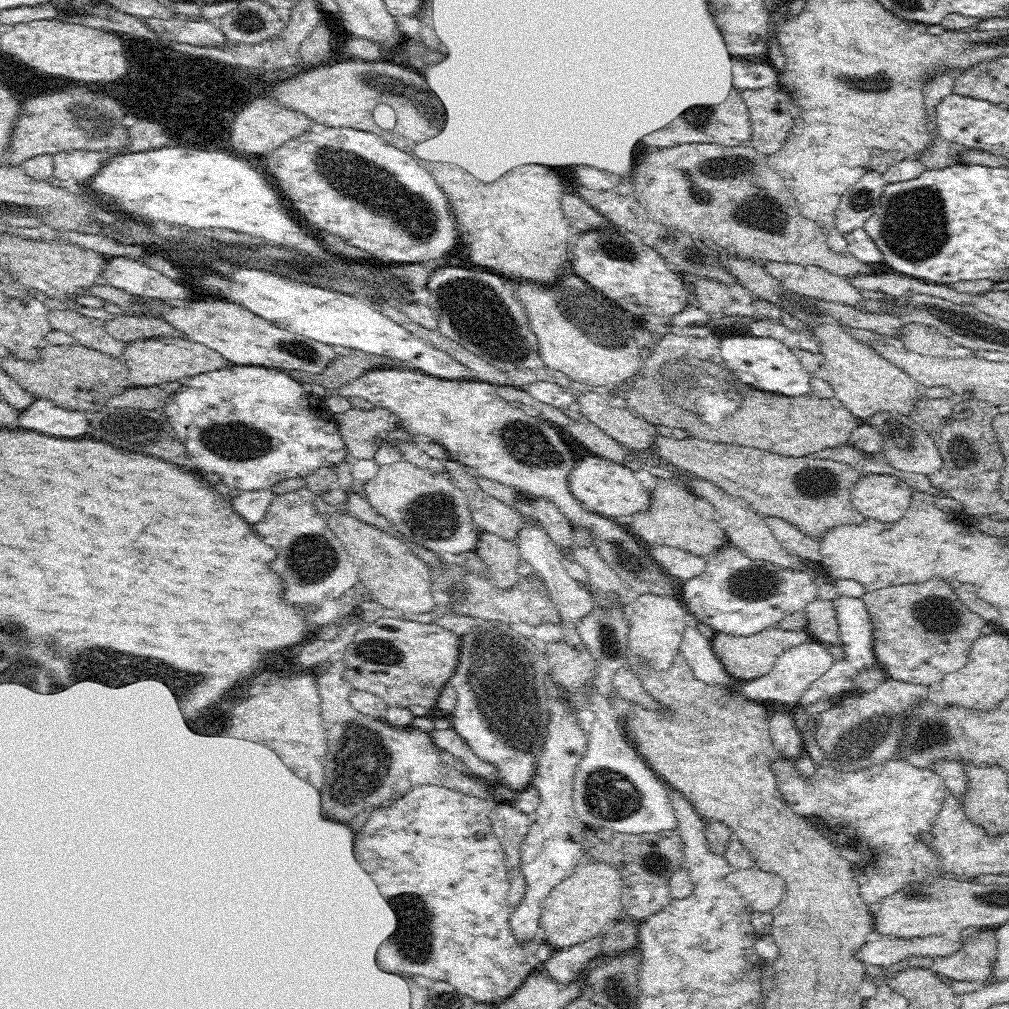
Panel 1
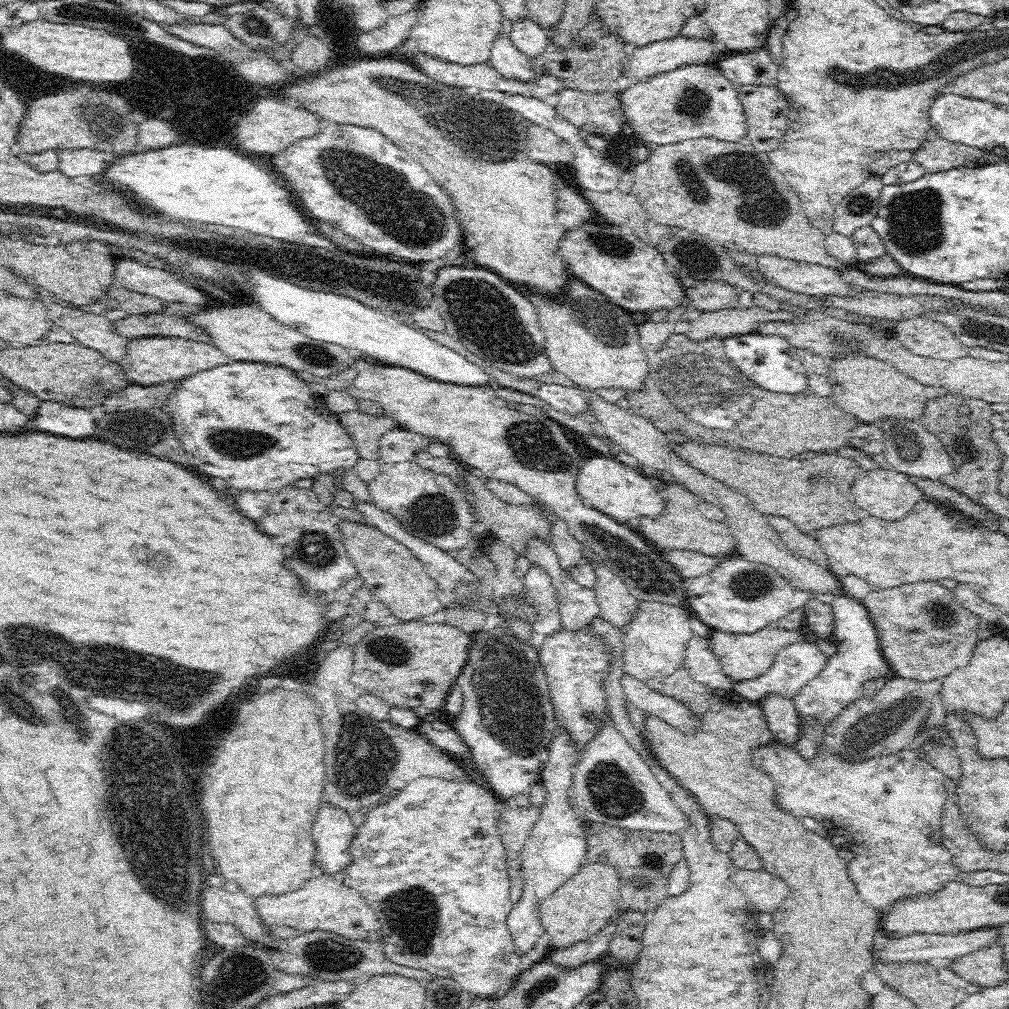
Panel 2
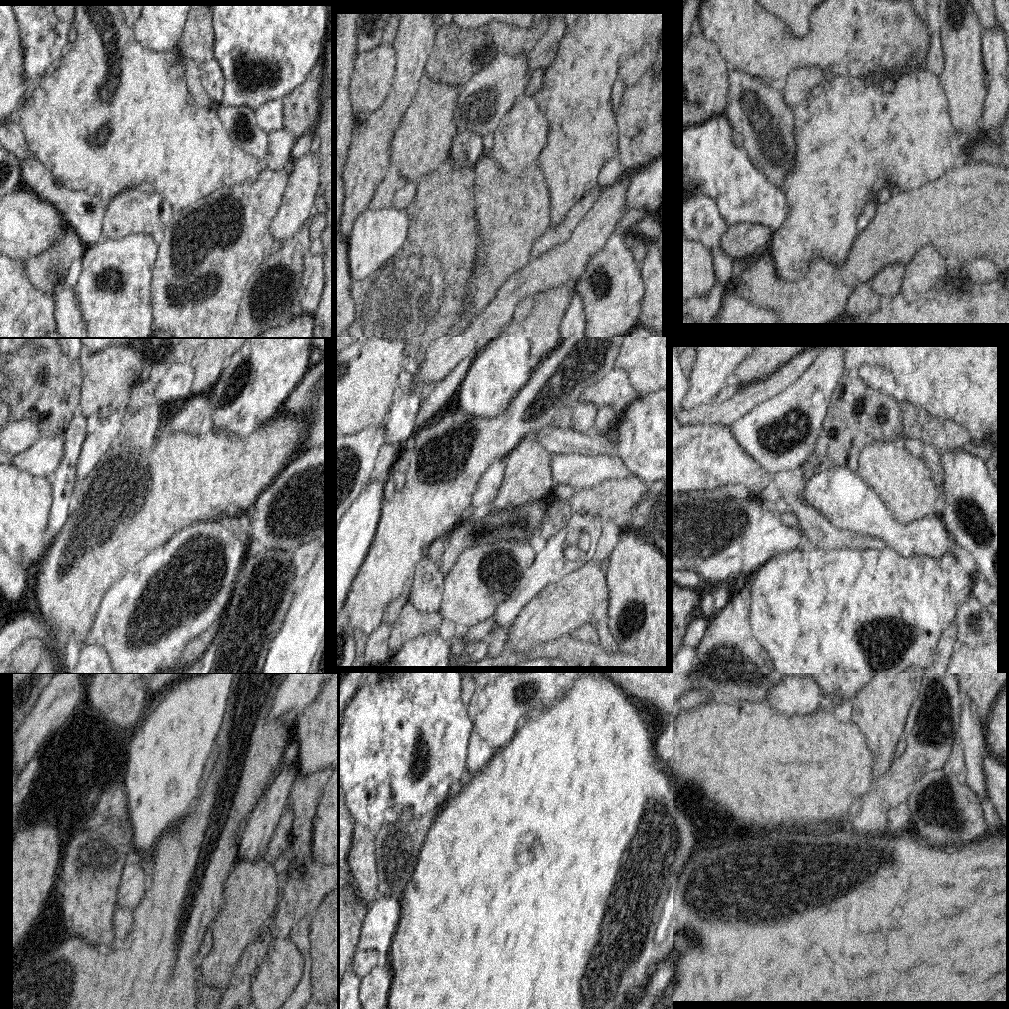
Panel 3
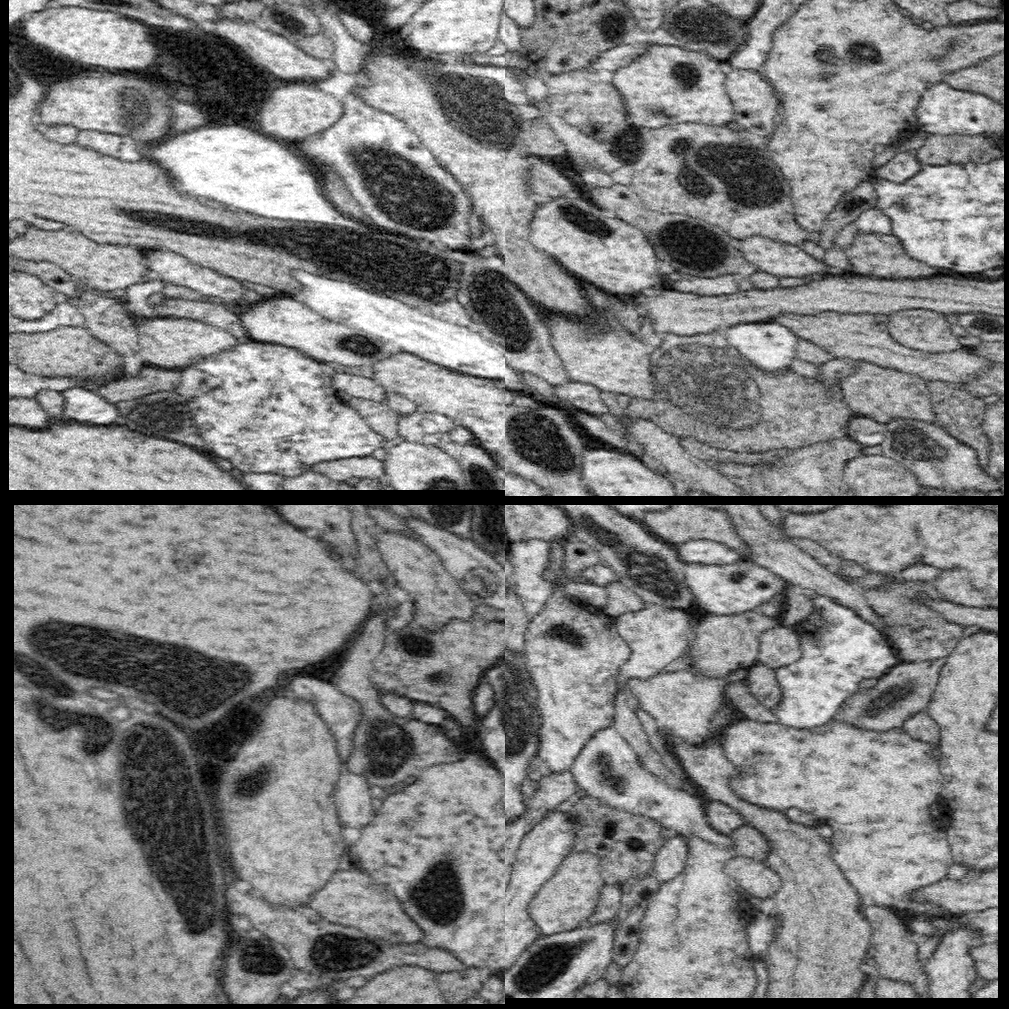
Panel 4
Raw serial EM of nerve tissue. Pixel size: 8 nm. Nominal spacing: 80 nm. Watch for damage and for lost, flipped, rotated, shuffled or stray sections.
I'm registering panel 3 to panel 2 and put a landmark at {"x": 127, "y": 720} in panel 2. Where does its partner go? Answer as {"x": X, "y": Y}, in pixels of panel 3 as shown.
{"x": 676, "y": 894}

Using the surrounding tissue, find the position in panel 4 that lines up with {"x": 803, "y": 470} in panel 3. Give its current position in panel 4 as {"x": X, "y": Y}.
{"x": 569, "y": 798}

